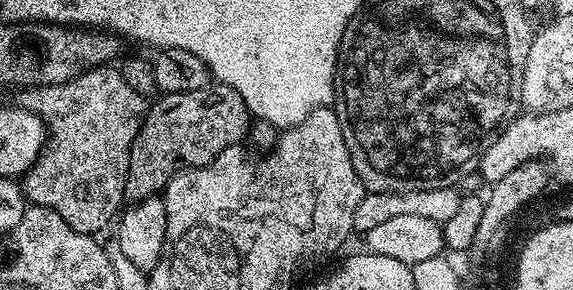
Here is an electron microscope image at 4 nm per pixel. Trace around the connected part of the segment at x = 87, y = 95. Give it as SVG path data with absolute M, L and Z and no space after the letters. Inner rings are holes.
M112 67L88 69L61 85L43 86L42 93L44 106L39 106L38 112L47 128L48 140L40 158L26 174L27 200L32 205L52 209L67 225L74 227L74 231L99 234L99 229L106 228L112 216L114 221L125 204L124 188L128 182L130 151L144 122L146 99L138 95L134 87L128 86L126 79L122 79L119 71Z

